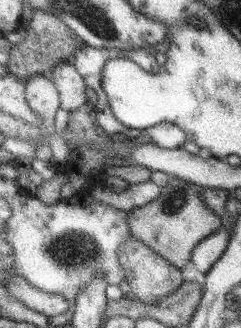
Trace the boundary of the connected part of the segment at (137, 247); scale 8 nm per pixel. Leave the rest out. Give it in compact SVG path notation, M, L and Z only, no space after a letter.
M127 239L119 245L118 262L120 267L123 268L125 281L130 286L130 296L145 303L155 303L165 295L173 293L184 281L178 268L153 253L137 239Z

